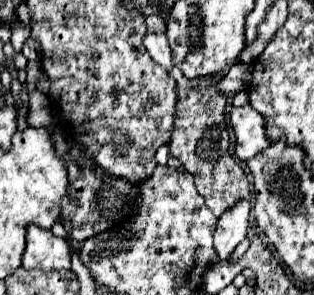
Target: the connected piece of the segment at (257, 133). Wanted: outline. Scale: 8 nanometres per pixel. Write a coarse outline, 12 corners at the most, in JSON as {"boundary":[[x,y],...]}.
{"boundary":[[250,104],[232,108],[236,156],[250,160],[270,146],[266,120]]}

